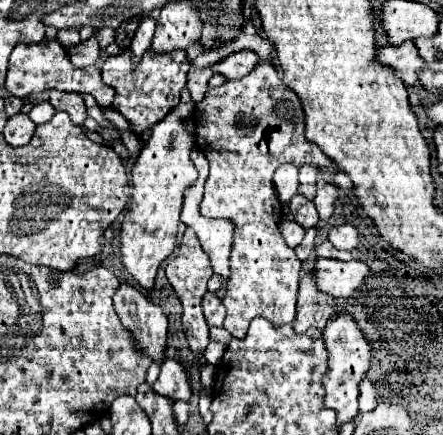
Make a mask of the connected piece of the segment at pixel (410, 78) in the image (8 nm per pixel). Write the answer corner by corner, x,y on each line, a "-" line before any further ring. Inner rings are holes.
405,41
401,45
381,47
377,53
377,61
399,71
399,77
403,79
405,85
415,85
419,79
417,71
421,69
421,65
425,65
425,61
421,61
413,41

